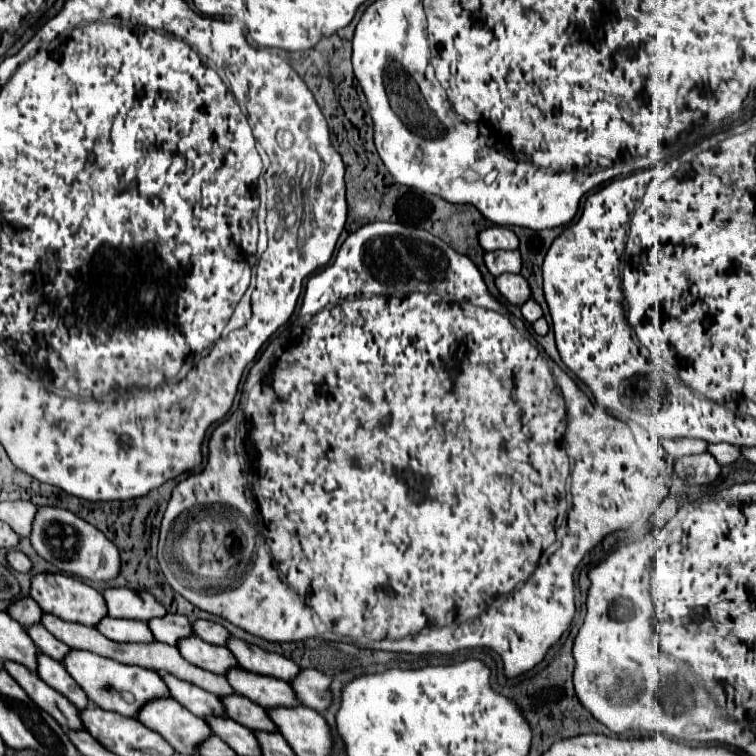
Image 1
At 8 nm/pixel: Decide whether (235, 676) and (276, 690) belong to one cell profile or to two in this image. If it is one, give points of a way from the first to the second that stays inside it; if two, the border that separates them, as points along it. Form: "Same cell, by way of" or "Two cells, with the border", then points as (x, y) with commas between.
Same cell, by way of (276, 689)

